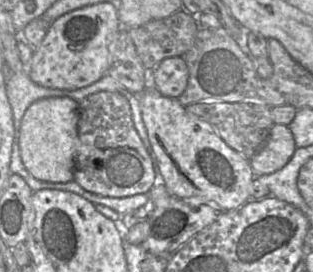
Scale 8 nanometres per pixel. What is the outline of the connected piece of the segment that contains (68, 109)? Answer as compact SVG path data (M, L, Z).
M68 97L40 99L27 108L19 131L20 156L25 169L35 179L47 183L73 180L78 117L78 102Z

